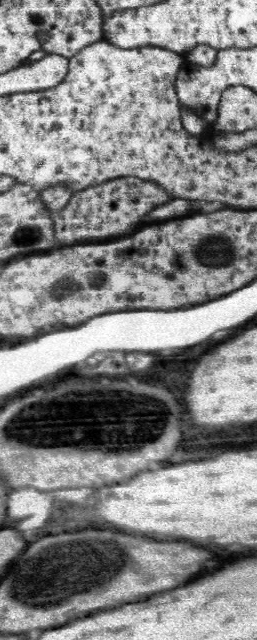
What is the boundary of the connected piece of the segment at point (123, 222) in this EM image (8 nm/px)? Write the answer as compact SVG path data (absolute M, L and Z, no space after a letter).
M118 177L85 188L71 195L69 203L51 214L54 234L61 245L75 245L87 239L101 239L109 235L131 233L135 225L157 206L167 203L172 197L166 195L161 187L138 177Z

